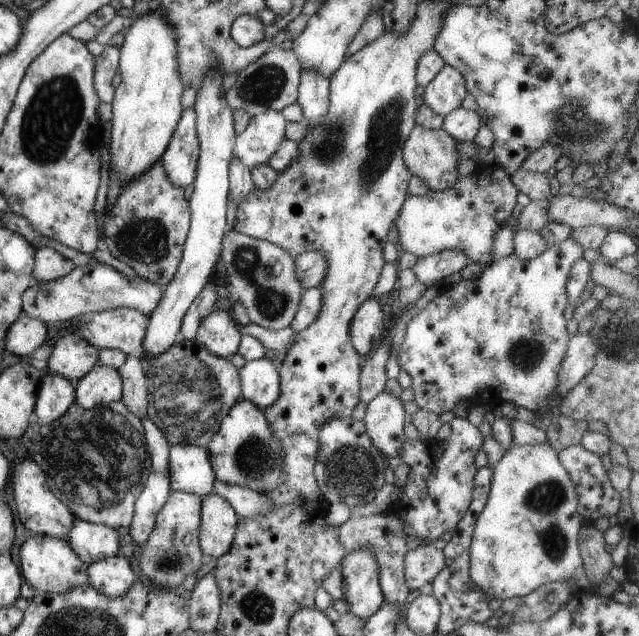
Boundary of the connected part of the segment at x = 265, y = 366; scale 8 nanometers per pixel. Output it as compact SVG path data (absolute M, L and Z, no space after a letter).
M262 357L246 361L239 370L242 398L253 402L258 408L271 407L280 396L281 378L278 365Z

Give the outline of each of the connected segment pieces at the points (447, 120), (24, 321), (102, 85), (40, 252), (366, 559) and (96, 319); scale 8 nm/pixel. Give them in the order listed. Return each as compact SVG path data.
M461 105L444 116L441 126L453 139L460 142L473 141L484 124L477 110L464 109Z
M22 314L8 327L5 336L5 350L21 357L30 354L44 344L47 327L48 324L41 320Z
M108 44L95 56L94 86L102 102L112 102L115 93L112 78L118 71L120 55L121 47Z
M43 246L36 251L33 275L37 282L47 283L66 276L74 267L74 263L58 251Z
M358 547L344 555L341 573L350 613L366 620L382 606L385 598L379 583L380 571L376 555L368 547Z
M116 307L99 313L80 314L76 318L80 320L76 334L84 337L97 349L118 349L128 357L132 355L142 358L142 343L149 321L149 315L146 313L128 307Z

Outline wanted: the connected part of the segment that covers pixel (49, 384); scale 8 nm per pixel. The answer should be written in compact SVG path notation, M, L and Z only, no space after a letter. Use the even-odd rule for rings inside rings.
M48 372L38 385L33 419L40 425L53 423L75 403L75 398L73 382Z

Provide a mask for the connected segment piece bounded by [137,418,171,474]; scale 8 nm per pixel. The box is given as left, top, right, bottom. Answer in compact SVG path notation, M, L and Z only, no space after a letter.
M148 418L142 419L137 424L144 432L147 451L151 460L151 472L168 474L169 448L171 446L164 433L154 424L154 421Z

